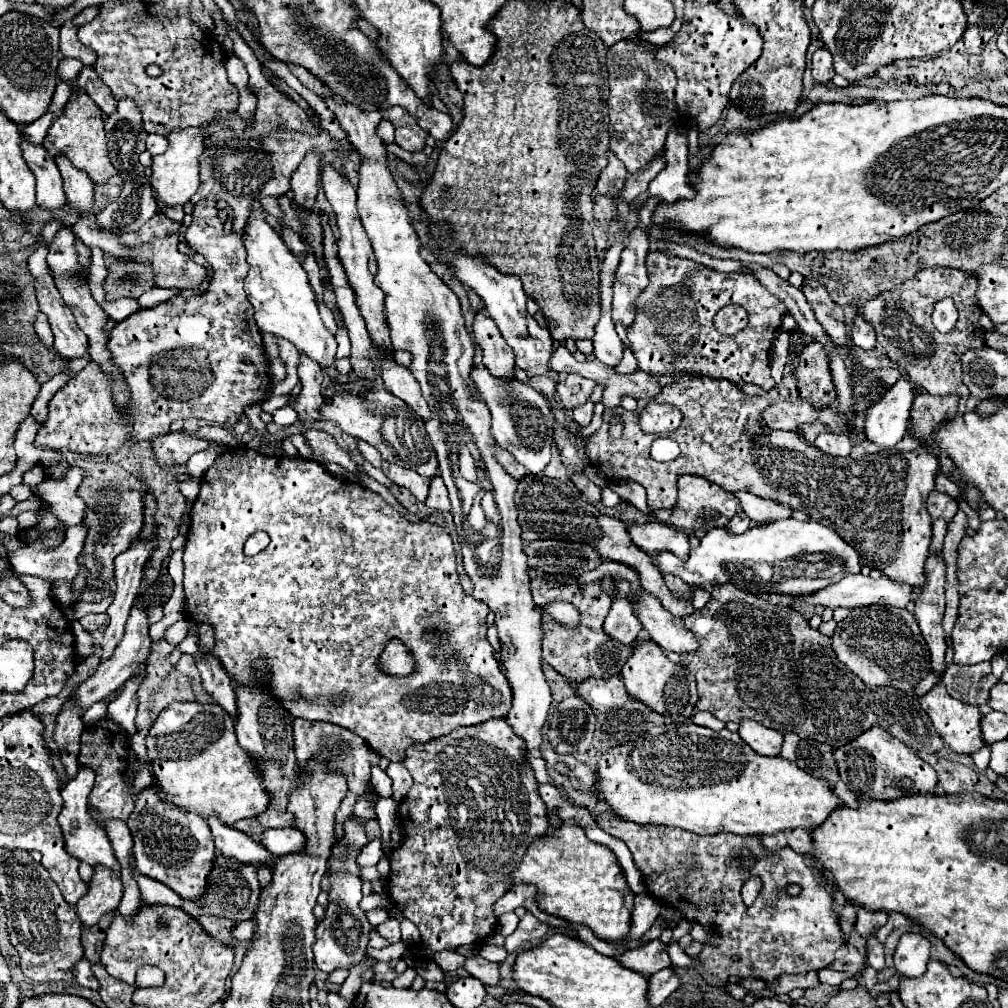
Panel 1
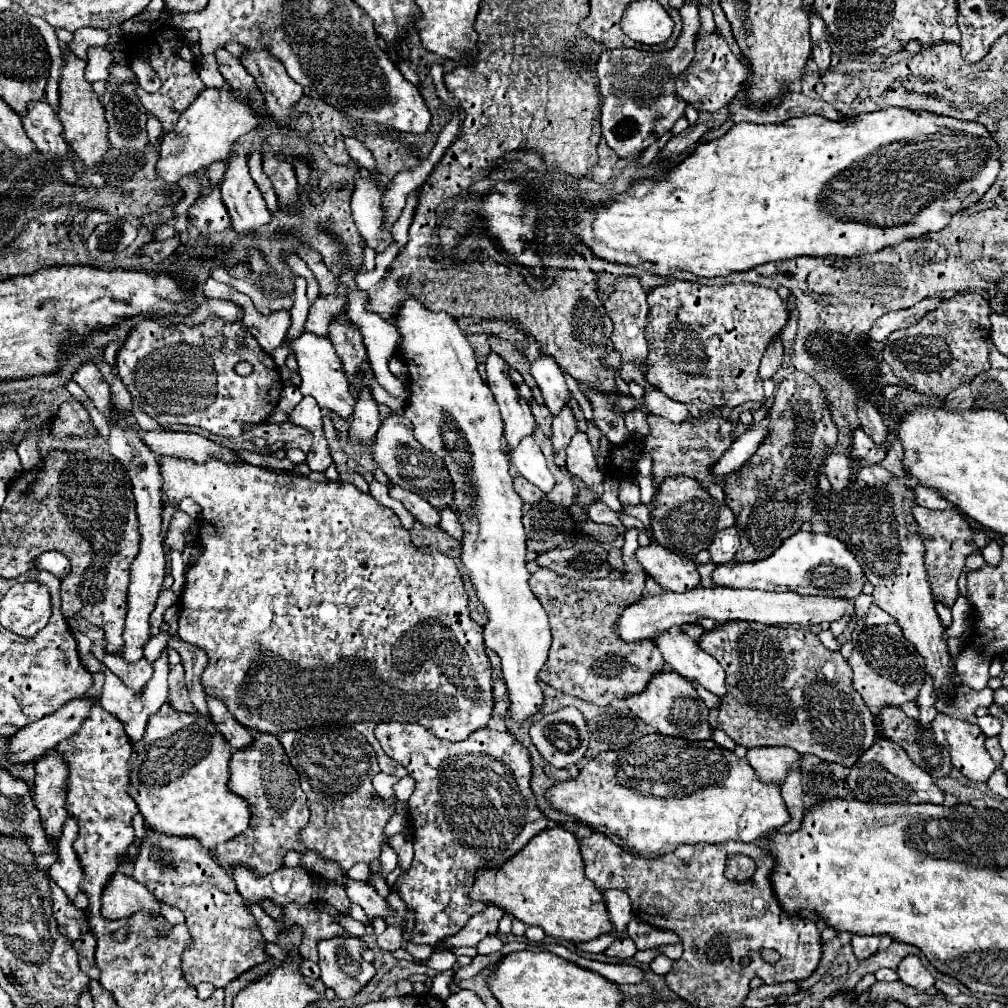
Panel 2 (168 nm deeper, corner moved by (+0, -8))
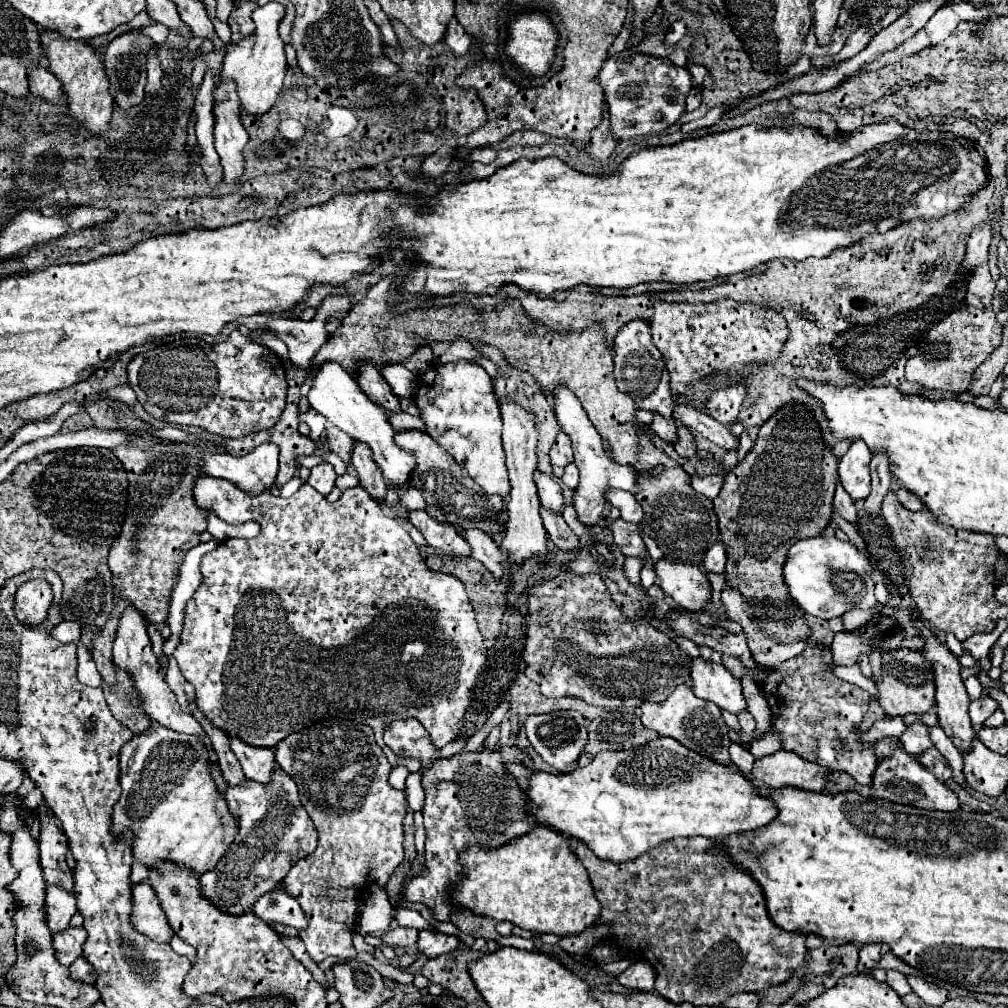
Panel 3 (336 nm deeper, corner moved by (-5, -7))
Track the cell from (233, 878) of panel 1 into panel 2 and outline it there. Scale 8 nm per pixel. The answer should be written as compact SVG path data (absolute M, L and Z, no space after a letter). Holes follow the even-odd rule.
M252 904L252 906L250 906L250 912L254 914L254 918L256 918L256 922L258 922L260 930L262 930L264 940L276 944L276 934L280 934L280 930L284 930L284 924L272 920L258 904Z

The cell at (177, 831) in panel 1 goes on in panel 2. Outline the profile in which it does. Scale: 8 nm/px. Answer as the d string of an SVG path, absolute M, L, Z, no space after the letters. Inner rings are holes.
M146 830L132 878L144 884L156 900L182 910L192 936L192 942L182 954L182 972L190 986L210 982L214 988L226 988L240 974L270 960L266 940L246 908L244 898L240 898L234 880L224 868L220 870L214 856L196 838L162 836Z

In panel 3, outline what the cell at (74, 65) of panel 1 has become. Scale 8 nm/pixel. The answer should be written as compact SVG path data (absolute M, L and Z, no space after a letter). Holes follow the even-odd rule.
M153 23L153 25L145 27L141 33L143 33L145 37L153 39L157 45L161 45L161 43L163 43L163 41L169 37L169 29L167 29L163 23Z

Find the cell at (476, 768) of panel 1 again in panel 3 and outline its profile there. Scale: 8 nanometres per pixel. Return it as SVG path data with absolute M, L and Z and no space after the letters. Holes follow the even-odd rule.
M399 719L393 721L385 729L385 745L401 757L419 759L423 765L423 789L425 789L425 805L423 805L423 817L425 817L425 829L427 829L427 841L425 841L425 867L421 875L417 875L405 889L405 899L411 903L425 903L431 907L437 921L453 919L459 909L455 909L451 901L453 885L463 879L463 865L459 863L459 853L467 847L479 847L479 849L499 849L507 845L509 841L529 833L533 829L531 817L525 809L527 795L517 785L517 779L505 769L505 763L501 761L499 749L479 749L479 751L467 751L467 753L455 753L451 757L437 757L439 749L433 745L427 729L421 727L417 719Z

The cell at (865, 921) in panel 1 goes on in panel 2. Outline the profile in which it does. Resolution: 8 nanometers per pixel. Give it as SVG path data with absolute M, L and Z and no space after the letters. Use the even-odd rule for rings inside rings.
M852 936L852 948L854 948L854 956L858 960L866 960L872 954L876 954L880 944L880 936Z

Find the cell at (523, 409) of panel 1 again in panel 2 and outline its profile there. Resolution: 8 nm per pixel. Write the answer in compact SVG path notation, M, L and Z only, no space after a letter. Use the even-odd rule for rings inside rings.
M532 436L524 438L520 442L520 446L512 452L508 452L510 462L514 464L514 468L520 472L520 476L524 476L526 480L530 480L534 486L538 486L542 492L552 492L554 488L554 476L546 466L546 460L540 452L540 446L534 442Z

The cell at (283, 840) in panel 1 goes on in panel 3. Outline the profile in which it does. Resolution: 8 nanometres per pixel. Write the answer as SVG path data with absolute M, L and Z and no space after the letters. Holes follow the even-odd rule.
M395 907L393 909L393 919L403 925L403 927L415 927L415 929L429 929L429 921L421 917L419 911L415 909L409 909L409 907Z

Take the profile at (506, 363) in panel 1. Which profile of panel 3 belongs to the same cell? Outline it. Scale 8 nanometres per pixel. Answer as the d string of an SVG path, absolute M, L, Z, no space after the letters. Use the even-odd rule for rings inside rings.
M507 397L499 399L499 407L501 407L501 415L503 415L503 439L505 439L505 453L507 453L507 471L509 471L509 481L511 481L511 493L509 493L509 503L507 503L507 511L509 511L509 519L505 523L505 537L501 539L501 549L507 551L509 561L515 561L517 565L523 563L529 557L547 555L547 533L545 527L541 525L541 517L539 517L539 497L537 497L537 489L535 489L535 481L533 481L533 473L537 469L537 423L535 423L535 413L525 409L523 405L519 405L517 401L511 401Z

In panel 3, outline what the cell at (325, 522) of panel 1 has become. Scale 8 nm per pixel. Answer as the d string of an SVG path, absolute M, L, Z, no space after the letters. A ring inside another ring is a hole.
M201 475L201 477L195 477L195 483L193 483L193 499L201 509L213 511L219 519L223 519L229 525L241 525L245 521L257 521L261 525L261 533L255 539L231 539L229 537L221 541L215 551L203 557L201 561L203 585L199 587L199 591L193 595L193 599L185 607L181 645L177 647L173 655L185 679L193 683L195 687L199 709L207 713L207 717L211 717L211 721L217 727L221 727L229 735L241 737L249 745L275 747L277 741L285 739L289 733L309 727L309 721L317 723L325 717L341 717L343 713L349 719L369 725L375 731L377 745L385 753L389 753L387 755L389 763L393 767L405 766L411 773L420 769L420 761L391 755L389 747L383 743L385 725L389 725L395 719L415 717L429 731L437 747L445 747L449 741L453 741L461 733L461 729L465 727L465 715L471 711L471 705L473 705L473 689L477 685L479 675L487 667L487 649L483 645L483 637L479 633L475 611L465 591L465 583L457 579L455 575L429 569L419 555L419 547L413 543L409 533L401 527L401 523L395 517L385 515L381 503L377 503L361 485L343 491L335 503L329 503L319 491L315 491L307 483L303 483L295 495L291 495L289 499L283 499L279 495L273 495L267 489L259 495L251 495L239 489L233 481Z

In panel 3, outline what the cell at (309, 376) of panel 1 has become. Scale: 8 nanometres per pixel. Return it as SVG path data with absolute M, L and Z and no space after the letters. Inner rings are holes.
M319 463L317 467L311 469L311 477L309 477L309 485L315 487L321 495L329 495L329 491L333 489L337 479L337 473L333 469L331 463Z

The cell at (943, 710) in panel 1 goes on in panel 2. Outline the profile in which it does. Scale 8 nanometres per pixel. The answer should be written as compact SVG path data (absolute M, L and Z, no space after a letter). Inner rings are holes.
M938 714L932 722L932 732L936 734L936 742L950 752L954 768L960 770L968 780L986 782L998 768L984 746L986 736L978 726Z

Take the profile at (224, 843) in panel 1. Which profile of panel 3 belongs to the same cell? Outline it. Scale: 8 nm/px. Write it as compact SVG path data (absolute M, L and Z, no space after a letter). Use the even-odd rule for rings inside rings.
M283 883L277 885L273 891L261 895L253 905L253 913L267 923L277 921L295 929L305 929L305 913L301 911L297 897L287 893Z

